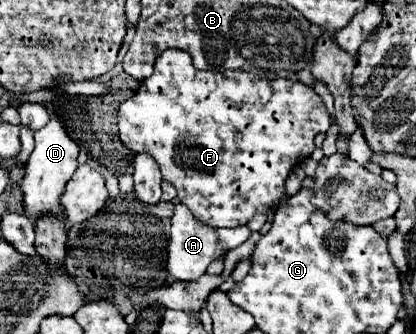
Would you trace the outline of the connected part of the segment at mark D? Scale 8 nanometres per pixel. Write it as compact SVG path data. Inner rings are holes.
M51 113L49 121L45 127L35 131L35 149L29 155L29 161L25 165L25 177L21 181L21 189L25 193L25 211L27 215L35 221L43 213L55 213L55 215L65 215L61 207L61 193L65 189L65 183L71 179L71 173L77 167L77 155L79 155L79 145L69 137L63 119L59 113Z

